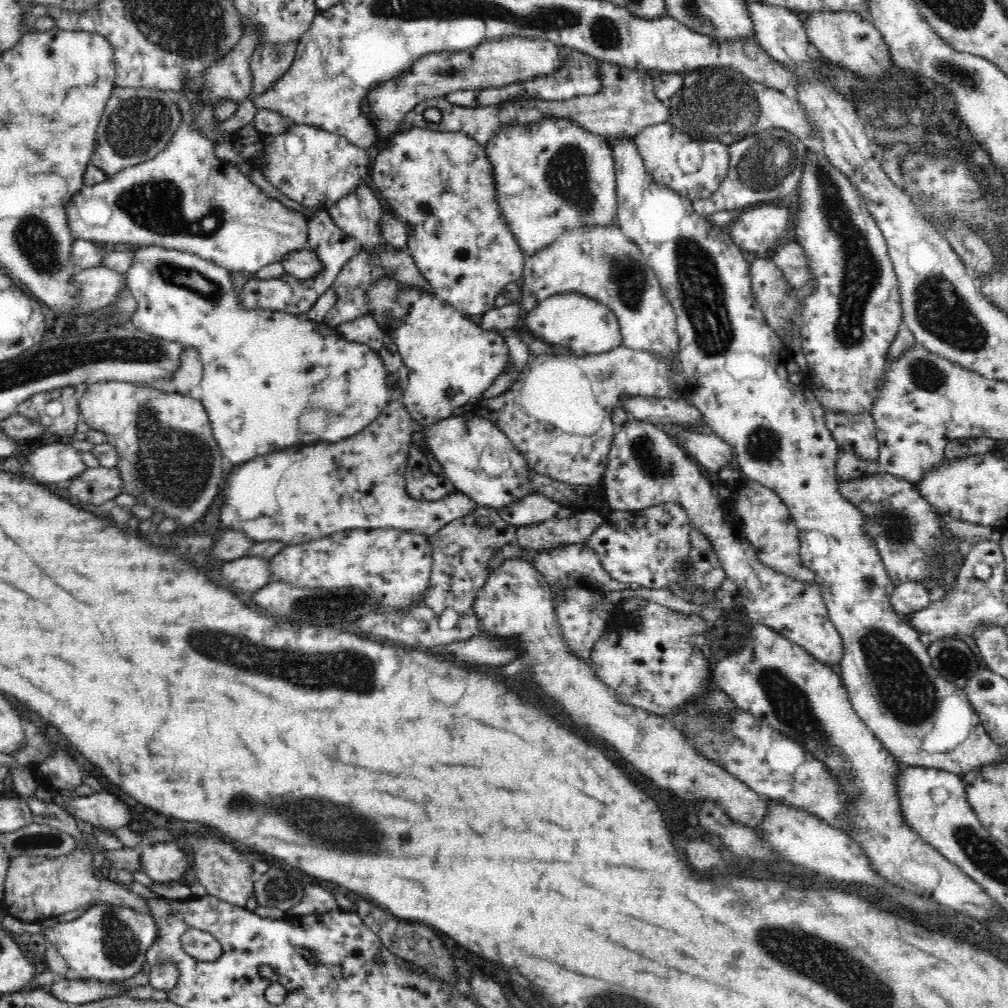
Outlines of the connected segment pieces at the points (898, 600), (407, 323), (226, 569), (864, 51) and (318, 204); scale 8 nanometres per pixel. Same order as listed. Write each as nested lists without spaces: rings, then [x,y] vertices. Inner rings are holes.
[[[918,581],[902,582],[900,586],[894,587],[889,599],[894,610],[906,617],[931,604],[928,587]]]
[[[388,276],[371,282],[366,294],[369,314],[397,344],[401,361],[409,370],[409,379],[402,392],[401,401],[414,420],[423,427],[452,417],[452,411],[464,404],[478,403],[494,379],[505,371],[509,354],[504,336],[497,332],[482,330],[476,323],[470,321],[469,316],[447,303],[442,303],[435,293],[428,293],[418,287],[402,287],[396,283],[396,279]]]
[[[257,556],[224,562],[222,580],[230,588],[244,590],[244,592],[256,592],[258,588],[266,586],[268,580],[273,580],[272,573],[270,573],[270,562]]]
[[[818,11],[801,16],[808,43],[813,44],[830,64],[848,68],[872,80],[890,70],[893,60],[888,44],[882,39],[880,31],[871,22],[862,19],[860,14],[854,11]]]
[[[292,123],[283,133],[273,137],[273,143],[265,146],[264,178],[292,200],[304,207],[328,211],[346,193],[357,189],[370,172],[373,161],[366,155],[367,148],[358,148],[339,134],[326,132],[320,127]],[[289,134],[302,138],[304,148],[300,156],[290,156],[284,147]]]

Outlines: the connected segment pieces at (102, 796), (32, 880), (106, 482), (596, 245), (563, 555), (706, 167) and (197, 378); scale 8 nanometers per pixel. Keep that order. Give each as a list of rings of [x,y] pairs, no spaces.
[[[96,791],[88,796],[76,795],[63,806],[63,810],[94,827],[113,829],[132,824],[126,804],[107,791]]]
[[[84,844],[66,856],[16,856],[11,858],[4,883],[2,908],[22,922],[40,923],[86,904],[126,906],[149,913],[145,898],[113,881],[100,881],[93,875],[92,853]]]
[[[114,466],[91,468],[67,482],[68,498],[76,498],[82,506],[100,506],[118,496],[123,489],[123,480]]]
[[[617,223],[609,225],[595,224],[587,227],[582,225],[569,231],[565,229],[559,237],[556,237],[550,244],[538,249],[538,252],[535,252],[524,263],[522,282],[524,282],[522,284],[523,296],[519,302],[524,305],[528,312],[532,308],[538,307],[538,304],[541,304],[549,297],[555,296],[554,294],[564,292],[578,292],[606,304],[618,317],[620,333],[622,333],[622,345],[641,351],[652,351],[660,355],[664,361],[674,365],[674,381],[676,381],[677,395],[680,395],[685,387],[688,388],[685,373],[683,370],[679,370],[682,366],[678,359],[677,314],[670,305],[670,300],[665,297],[659,278],[648,264],[646,255],[630,237],[626,237]]]
[[[582,543],[558,545],[547,551],[538,551],[531,558],[531,562],[532,566],[543,575],[546,582],[552,587],[552,601],[554,601],[554,606],[557,606],[557,602],[563,599],[565,590],[574,585],[586,589],[598,587],[602,592],[630,588],[630,583],[618,582],[612,579],[610,575],[608,575],[608,572],[604,570],[604,567],[602,567],[602,562],[600,562],[597,552]]]
[[[670,122],[652,124],[633,140],[642,156],[646,171],[649,172],[652,179],[677,192],[683,199],[694,201],[710,198],[720,188],[720,184],[724,182],[724,178],[728,174],[730,149],[727,144],[718,141],[700,141],[699,146],[704,153],[704,162],[702,162],[700,170],[694,173],[682,172],[682,168],[678,167],[677,156],[680,148],[686,142],[692,142],[692,137]]]
[[[184,346],[178,368],[171,377],[141,383],[141,386],[149,386],[166,394],[186,396],[186,394],[190,394],[190,390],[194,390],[196,386],[200,385],[202,376],[204,376],[204,363],[200,359],[200,353],[194,347]]]

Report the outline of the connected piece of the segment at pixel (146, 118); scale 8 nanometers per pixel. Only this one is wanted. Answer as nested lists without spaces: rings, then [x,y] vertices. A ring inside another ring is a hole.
[[[114,87],[99,120],[90,164],[105,172],[106,176],[113,177],[126,168],[153,160],[166,148],[180,123],[180,109],[168,92]]]

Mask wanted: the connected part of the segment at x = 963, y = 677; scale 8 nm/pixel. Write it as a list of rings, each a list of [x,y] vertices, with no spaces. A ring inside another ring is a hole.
[[[971,636],[932,639],[927,651],[932,656],[932,664],[938,673],[960,690],[965,688],[967,680],[979,669],[987,667],[976,641]]]

